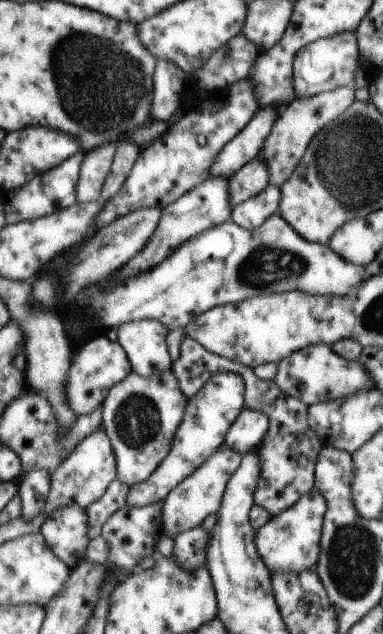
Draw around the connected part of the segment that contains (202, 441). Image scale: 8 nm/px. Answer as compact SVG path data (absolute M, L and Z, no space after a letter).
M230 372L214 374L204 385L191 397L191 405L187 405L187 421L182 421L183 429L179 429L179 437L175 437L175 449L171 449L171 457L163 461L163 469L155 473L155 477L143 481L142 484L133 485L127 493L125 503L127 507L149 507L153 504L162 503L178 488L187 477L195 474L195 471L217 449L224 446L227 431L235 423L242 413L245 405L245 389L243 379Z

